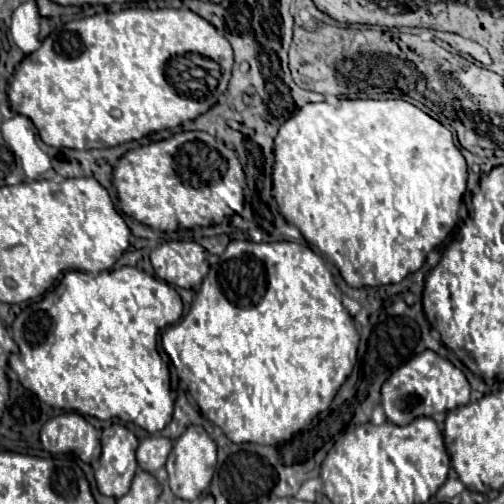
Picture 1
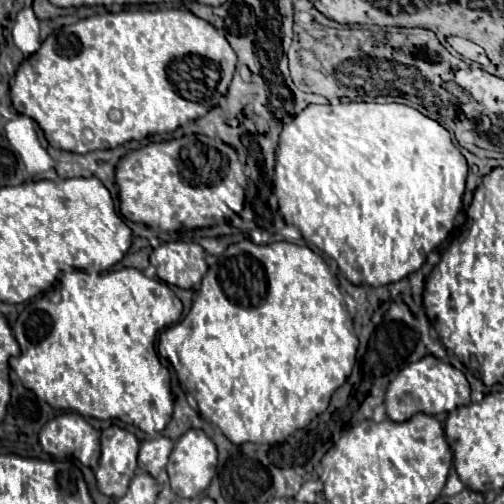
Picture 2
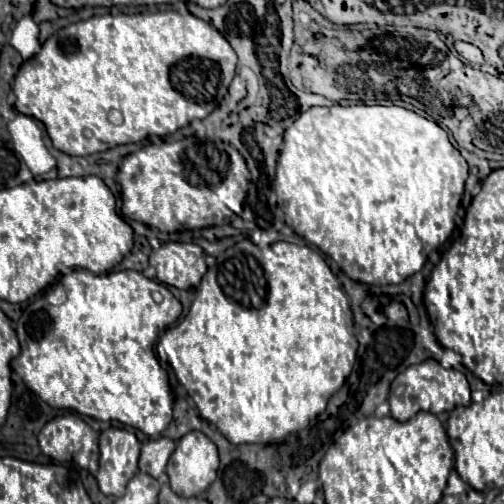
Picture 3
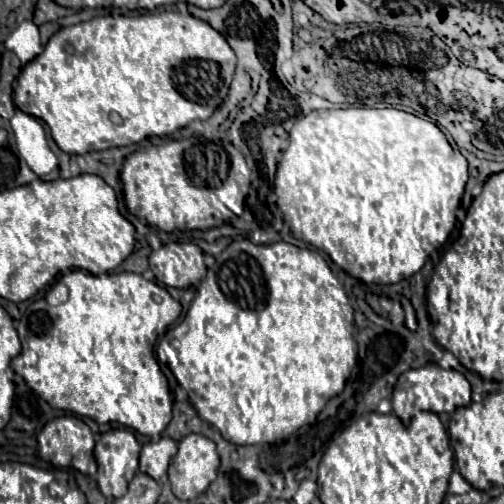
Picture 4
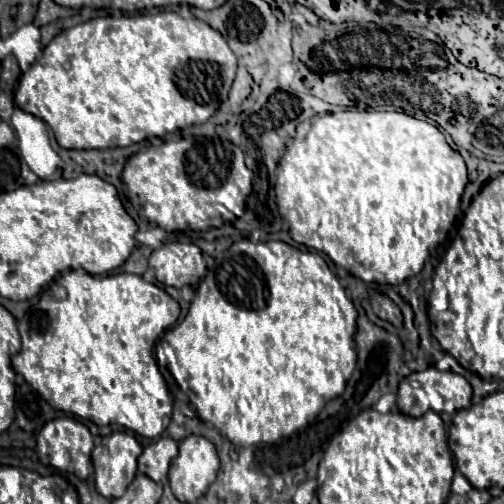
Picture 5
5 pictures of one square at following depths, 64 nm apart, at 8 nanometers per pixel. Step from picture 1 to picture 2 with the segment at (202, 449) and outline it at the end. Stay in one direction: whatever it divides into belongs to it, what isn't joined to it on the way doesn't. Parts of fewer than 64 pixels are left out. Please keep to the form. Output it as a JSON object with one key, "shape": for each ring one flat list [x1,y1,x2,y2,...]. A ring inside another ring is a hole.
{"shape":[[188,430,174,446,166,472,178,496,194,498,202,494,216,474,218,452,202,430]]}

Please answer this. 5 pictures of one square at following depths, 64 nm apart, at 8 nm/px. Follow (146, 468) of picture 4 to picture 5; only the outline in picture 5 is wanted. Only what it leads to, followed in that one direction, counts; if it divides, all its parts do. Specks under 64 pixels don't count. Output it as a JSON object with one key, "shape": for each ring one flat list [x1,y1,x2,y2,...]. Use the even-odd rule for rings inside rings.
{"shape":[[168,436,158,438,154,444,146,446,142,456,138,458,138,470,152,478,154,482,162,482,168,476,170,462,176,458,178,442]]}

